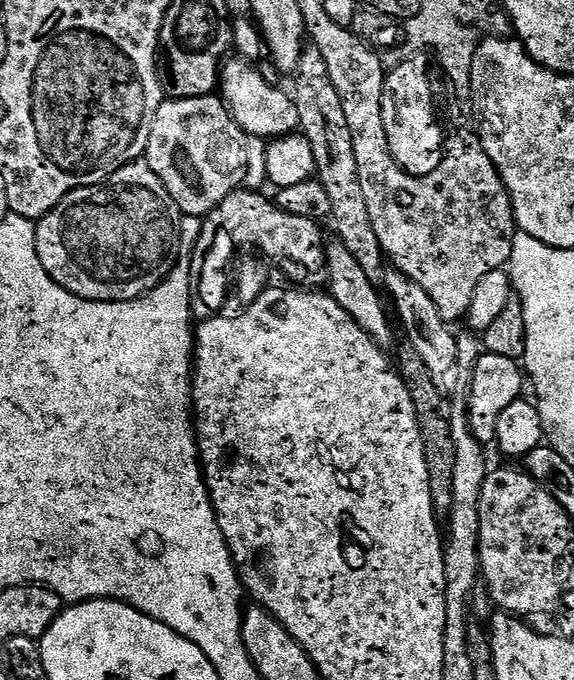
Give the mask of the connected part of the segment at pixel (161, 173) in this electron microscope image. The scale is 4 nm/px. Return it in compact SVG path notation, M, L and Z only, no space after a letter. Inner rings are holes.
M219 95L161 103L154 126L150 126L146 159L184 216L207 218L227 196L238 191L236 136L240 135L236 119Z

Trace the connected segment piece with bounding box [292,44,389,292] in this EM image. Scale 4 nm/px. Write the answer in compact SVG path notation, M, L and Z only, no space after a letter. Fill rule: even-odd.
M315 45L305 47L294 79L296 86L294 90L292 89L292 97L298 106L300 128L311 144L316 178L328 196L329 215L335 222L334 230L337 234L335 237L357 259L358 266L365 271L370 284L377 291L383 291L389 271L385 268L386 257L381 250L377 235L374 234L370 210L366 205L366 194L363 193L362 182L358 179L352 131L346 120L345 111L342 110L341 96L334 89L330 79L326 60Z

